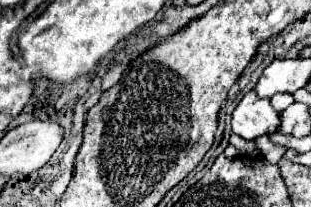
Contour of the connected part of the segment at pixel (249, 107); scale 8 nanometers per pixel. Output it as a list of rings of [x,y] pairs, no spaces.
[[[247,92],[237,104],[231,116],[233,134],[253,140],[263,134],[271,134],[279,128],[279,112],[273,110],[267,98],[259,98],[253,92]]]

